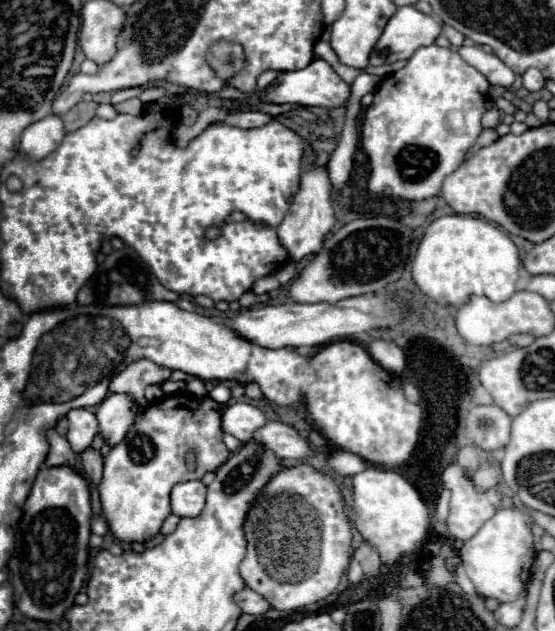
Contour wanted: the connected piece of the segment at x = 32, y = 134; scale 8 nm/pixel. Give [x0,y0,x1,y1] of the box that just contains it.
[20,115,64,159]

